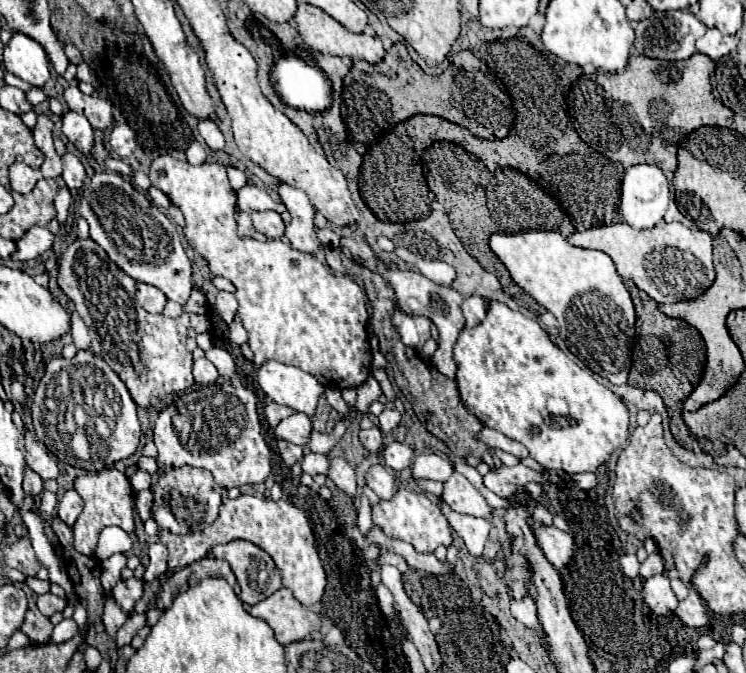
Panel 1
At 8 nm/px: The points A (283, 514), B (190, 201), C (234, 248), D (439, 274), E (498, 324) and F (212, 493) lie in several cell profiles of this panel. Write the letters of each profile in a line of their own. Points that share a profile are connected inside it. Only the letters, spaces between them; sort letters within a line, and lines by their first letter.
A
B C
D
E
F

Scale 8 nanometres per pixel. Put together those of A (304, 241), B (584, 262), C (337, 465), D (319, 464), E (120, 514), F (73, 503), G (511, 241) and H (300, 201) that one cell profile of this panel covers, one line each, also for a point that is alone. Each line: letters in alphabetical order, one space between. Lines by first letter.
A H
B G
C
D
E
F

